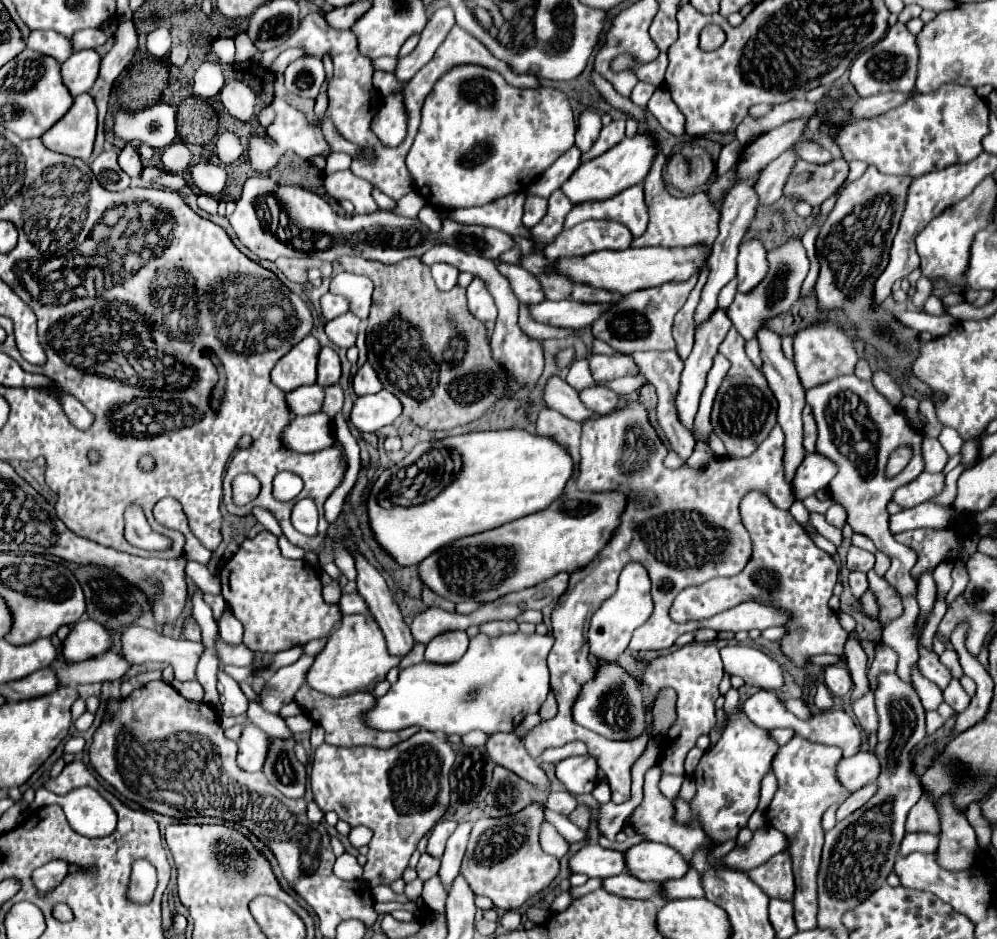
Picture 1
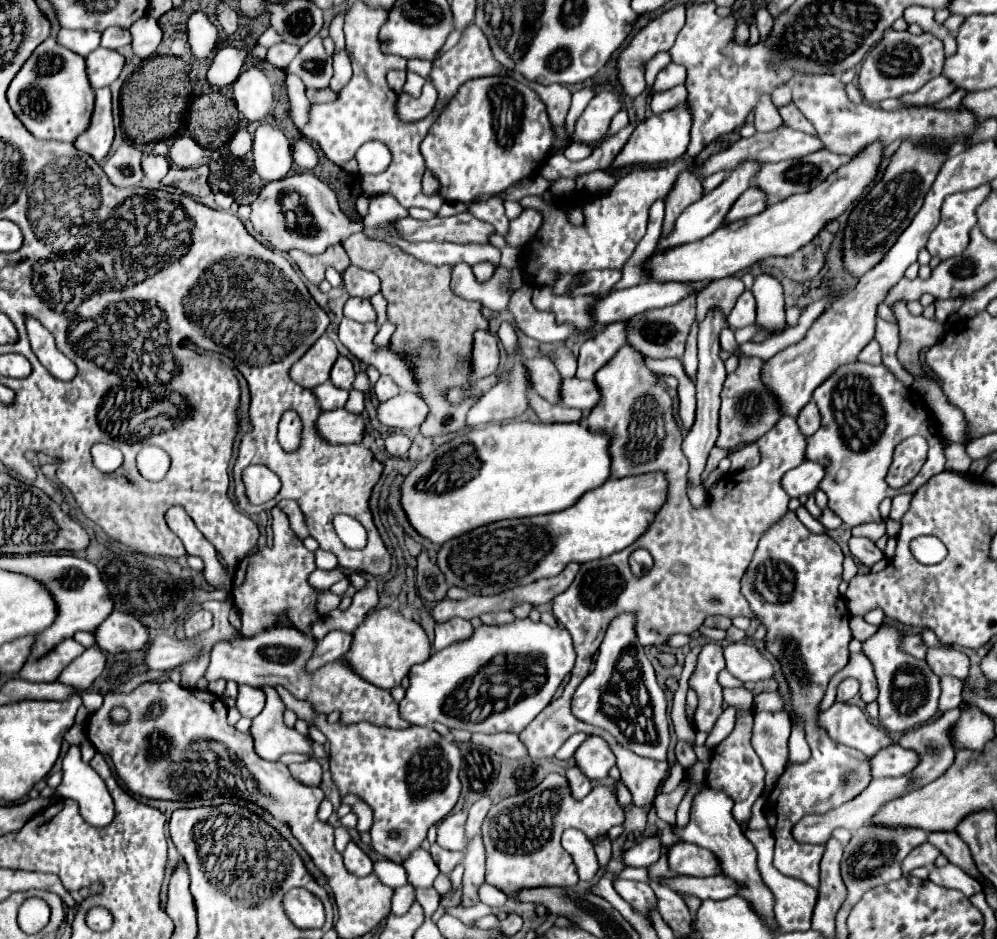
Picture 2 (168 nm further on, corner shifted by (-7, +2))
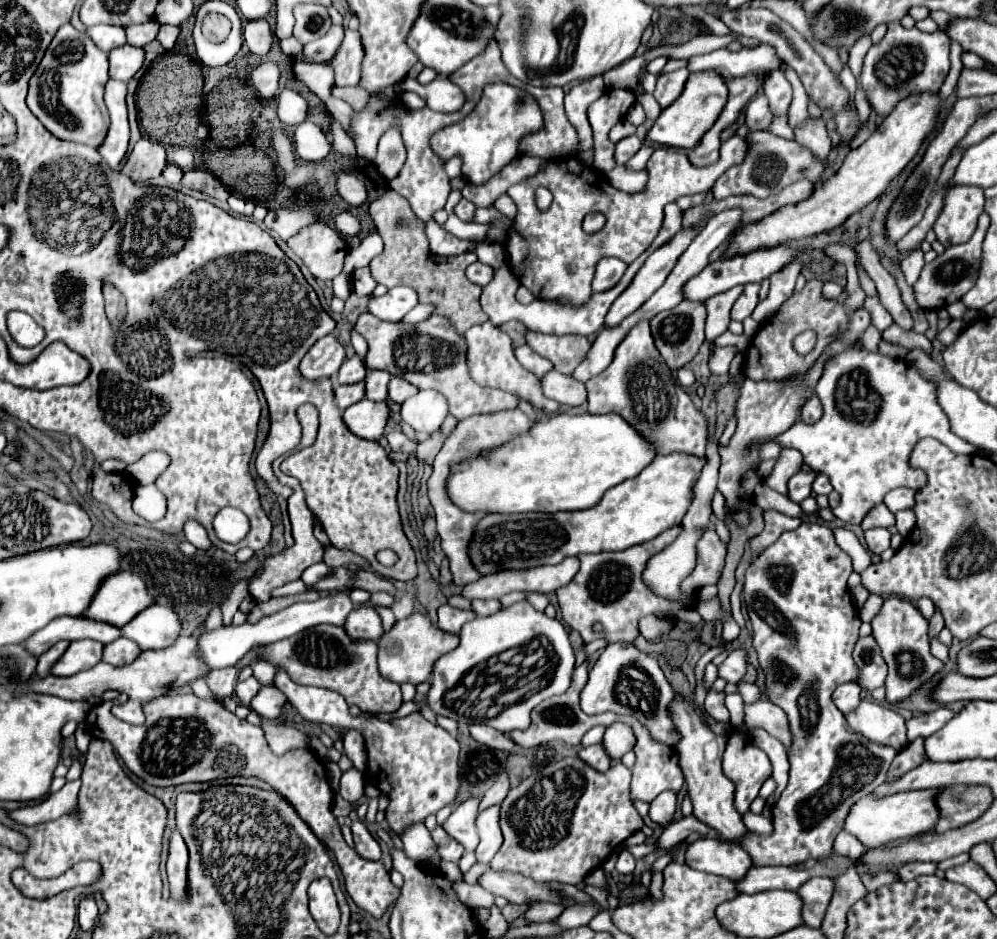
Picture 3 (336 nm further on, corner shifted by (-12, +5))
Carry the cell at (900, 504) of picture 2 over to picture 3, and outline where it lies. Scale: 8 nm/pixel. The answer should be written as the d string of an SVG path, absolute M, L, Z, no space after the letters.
M899 511L899 513L895 513L895 519L897 519L897 523L895 523L897 531L903 537L909 535L911 529L913 529L913 525L915 525L915 513L913 511Z

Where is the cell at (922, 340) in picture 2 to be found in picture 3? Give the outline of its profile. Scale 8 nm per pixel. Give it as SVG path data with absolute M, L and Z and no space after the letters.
M919 247L913 249L913 251L909 251L907 257L901 259L899 265L901 265L901 271L905 273L907 283L913 285L913 283L917 281L917 277L919 277L919 269L925 265L925 261L923 261L923 251L921 251Z

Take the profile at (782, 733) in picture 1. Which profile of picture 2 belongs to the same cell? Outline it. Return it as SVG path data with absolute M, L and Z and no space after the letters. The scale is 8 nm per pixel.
M754 712L752 746L766 768L766 790L770 790L788 758L790 714L788 712Z

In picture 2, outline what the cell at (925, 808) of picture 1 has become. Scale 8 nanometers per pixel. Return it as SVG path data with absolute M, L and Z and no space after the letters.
M928 832L928 842L934 844L952 864L964 868L970 876L978 878L980 872L976 870L970 850L964 844L964 840L960 840L960 836L956 836L956 832Z

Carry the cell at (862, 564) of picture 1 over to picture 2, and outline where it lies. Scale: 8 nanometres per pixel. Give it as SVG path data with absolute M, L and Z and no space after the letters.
M850 538L850 552L856 560L860 560L868 568L884 558L884 554L868 538Z

